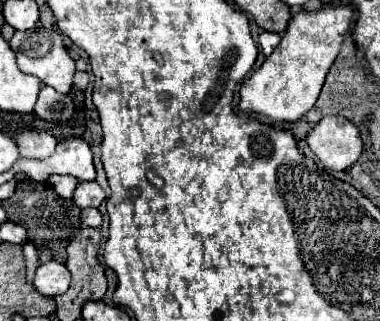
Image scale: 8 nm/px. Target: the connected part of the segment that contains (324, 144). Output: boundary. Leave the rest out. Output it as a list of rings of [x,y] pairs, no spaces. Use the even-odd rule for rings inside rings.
[[[325,116],[309,132],[307,144],[311,152],[331,170],[351,168],[363,152],[359,128],[343,116]]]

